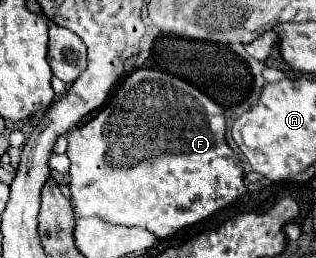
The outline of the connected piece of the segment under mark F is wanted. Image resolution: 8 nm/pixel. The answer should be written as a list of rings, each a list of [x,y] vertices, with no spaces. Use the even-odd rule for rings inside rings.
[[[158,70],[132,72],[94,120],[68,134],[68,188],[74,218],[98,216],[118,226],[142,226],[158,238],[208,220],[246,194],[242,162],[228,146],[224,132],[222,108],[192,84]]]

